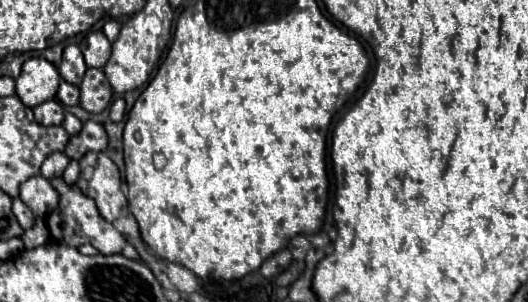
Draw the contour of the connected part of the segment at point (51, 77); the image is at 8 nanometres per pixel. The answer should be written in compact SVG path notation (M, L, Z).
M30 58L24 62L20 78L16 80L16 94L20 88L20 100L34 108L46 100L56 98L60 86L60 74L54 64L44 58Z

